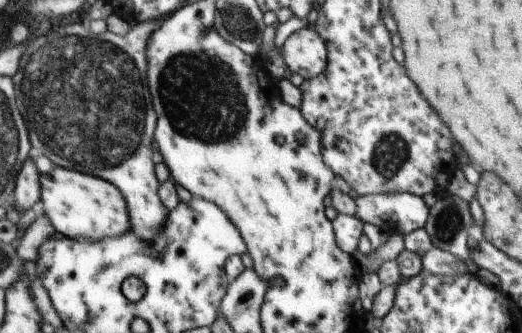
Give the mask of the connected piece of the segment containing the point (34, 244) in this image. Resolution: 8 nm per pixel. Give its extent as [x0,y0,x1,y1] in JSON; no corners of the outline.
[17,215,56,262]

